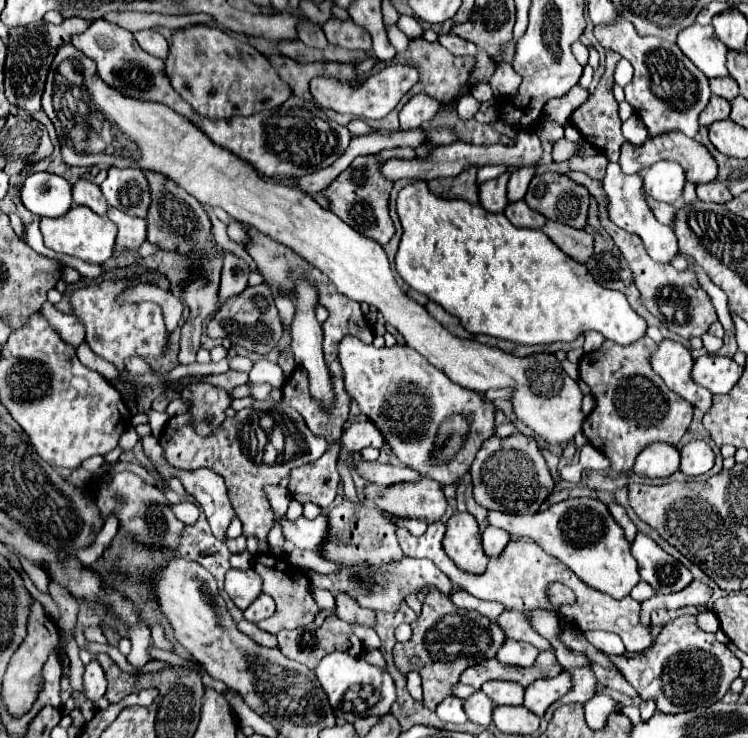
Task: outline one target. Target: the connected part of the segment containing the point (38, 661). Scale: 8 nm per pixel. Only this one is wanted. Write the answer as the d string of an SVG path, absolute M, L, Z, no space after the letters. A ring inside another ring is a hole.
M34 599L32 607L30 607L30 617L28 617L28 635L22 641L22 645L16 649L16 653L12 655L6 675L4 675L4 683L2 683L2 699L12 717L22 717L36 701L38 691L40 691L38 687L40 687L42 665L50 657L50 653L58 647L58 643L60 643L60 631L56 627L54 619L44 611L42 603Z

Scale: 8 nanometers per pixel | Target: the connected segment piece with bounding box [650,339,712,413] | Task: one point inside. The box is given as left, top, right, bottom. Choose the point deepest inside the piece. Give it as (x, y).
(672, 361)

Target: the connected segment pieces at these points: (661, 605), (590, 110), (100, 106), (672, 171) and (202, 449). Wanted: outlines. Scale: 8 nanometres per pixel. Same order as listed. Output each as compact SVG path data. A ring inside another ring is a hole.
M692 581L686 589L682 589L678 593L654 595L642 603L642 623L644 623L644 617L648 619L648 615L654 609L680 609L686 605L700 607L700 605L706 605L710 601L710 597L712 597L712 589L700 581Z
M606 51L606 71L604 71L604 75L602 75L596 91L594 91L592 95L588 95L586 103L582 103L582 105L574 111L574 115L570 117L572 125L580 131L582 139L588 141L588 143L590 143L592 147L596 147L598 151L606 153L608 161L618 161L618 157L620 157L620 147L622 147L622 143L626 143L626 139L624 139L624 135L622 135L622 129L620 129L620 127L622 127L622 121L620 121L620 117L618 117L618 103L616 103L616 99L614 99L614 95L612 95L614 69L616 69L616 65L618 65L620 59L622 59L622 55L618 55L616 51Z
M72 43L62 45L50 65L42 109L56 127L62 159L68 165L92 167L100 163L106 167L136 167L166 175L202 205L220 207L236 221L290 247L328 275L342 295L374 305L384 315L386 323L404 335L408 347L442 369L454 383L476 393L512 387L514 393L510 403L514 415L546 443L564 445L582 431L586 415L582 413L580 403L584 395L578 383L562 369L556 355L538 353L516 357L498 347L448 333L422 305L400 291L382 245L348 227L332 211L320 207L300 189L262 179L250 163L212 143L202 131L182 115L176 115L170 107L130 99L110 89L96 73L96 63L78 53ZM64 63L74 63L80 71L72 71L72 67L66 67Z
M658 161L644 173L644 189L656 201L678 203L684 183L686 179L682 167L672 161Z
M270 399L256 401L252 407L238 411L234 419L226 419L220 429L210 437L200 437L194 433L188 413L176 415L166 423L160 445L164 449L164 459L174 469L192 471L206 467L224 477L230 503L236 511L236 517L244 525L242 535L256 537L258 553L266 555L272 553L268 545L268 533L274 527L274 517L270 513L272 509L262 487L268 483L280 483L280 479L290 473L290 469L316 461L326 449L326 441L314 437L308 431L298 411Z

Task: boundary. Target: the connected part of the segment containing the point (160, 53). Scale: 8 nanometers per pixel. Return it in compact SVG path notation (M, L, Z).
M146 29L146 31L138 31L134 33L136 41L140 43L140 47L144 51L148 51L150 55L156 55L160 59L166 59L168 57L168 43L166 39L158 33L158 31L152 31L152 29Z

